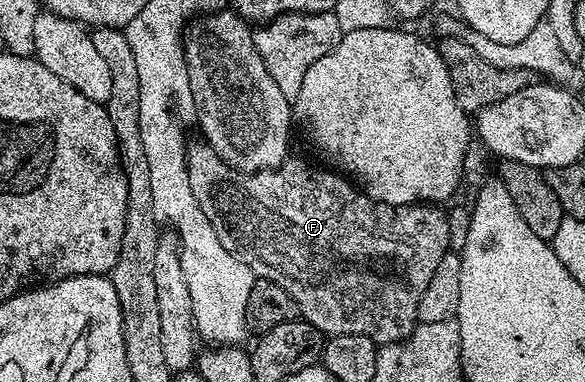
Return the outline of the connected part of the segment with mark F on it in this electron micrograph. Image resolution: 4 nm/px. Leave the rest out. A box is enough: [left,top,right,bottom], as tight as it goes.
[187,140,449,347]

